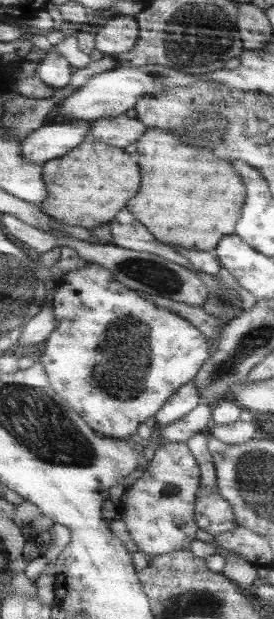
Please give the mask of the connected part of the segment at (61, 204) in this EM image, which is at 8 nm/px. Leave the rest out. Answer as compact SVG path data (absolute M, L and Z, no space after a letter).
M85 140L68 155L48 161L44 165L44 181L50 189L50 199L44 203L44 213L62 223L90 229L110 221L116 211L120 211L126 201L136 195L140 177L136 155L124 153L122 149L101 141Z

